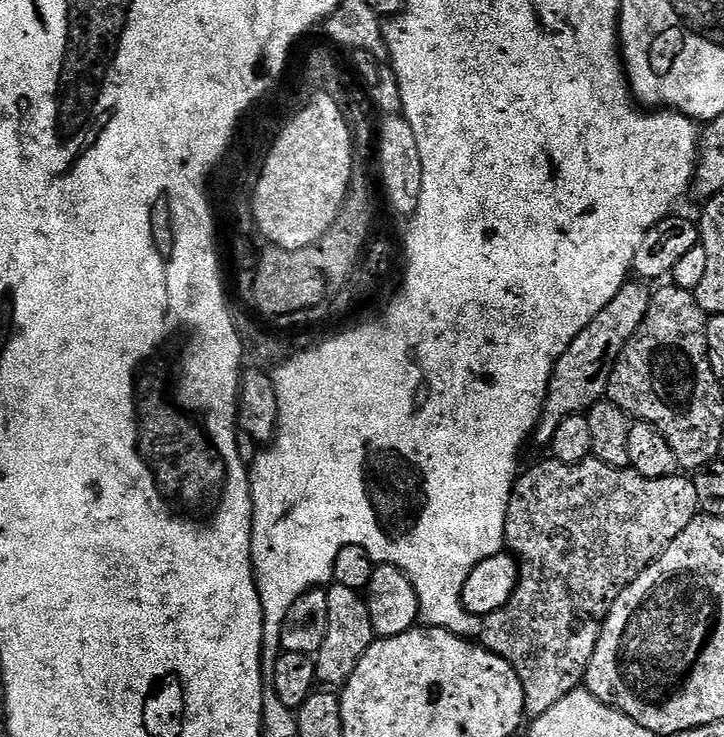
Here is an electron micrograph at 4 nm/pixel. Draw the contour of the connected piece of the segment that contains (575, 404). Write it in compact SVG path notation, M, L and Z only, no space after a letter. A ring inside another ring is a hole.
M647 283L624 284L622 290L618 290L618 294L610 298L610 302L598 314L598 318L594 318L594 322L590 322L590 326L586 326L586 330L582 330L582 334L578 334L574 342L570 342L566 354L558 358L552 371L548 393L544 399L544 411L540 413L540 420L536 424L534 440L544 446L551 445L554 434L558 426L562 426L564 419L587 413L592 405L605 399L610 374L626 342L630 342L634 330L642 326L642 318L646 318L646 310L650 310L651 301L652 292Z

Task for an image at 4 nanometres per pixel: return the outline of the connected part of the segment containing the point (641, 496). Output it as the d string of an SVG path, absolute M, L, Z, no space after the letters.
M545 458L541 464L536 464L533 468L526 469L525 472L523 469L517 475L516 482L512 485L512 497L506 510L504 543L507 551L516 557L520 565L520 577L510 602L506 602L506 606L494 610L494 614L483 617L478 640L494 654L498 654L503 660L510 662L510 666L514 666L514 670L522 682L524 710L529 717L541 716L546 710L550 710L550 706L562 702L562 698L566 698L566 694L570 694L575 688L584 684L584 672L588 669L590 658L594 658L594 646L598 642L600 631L608 617L608 611L614 606L618 594L622 594L622 590L626 590L626 586L630 586L630 582L634 582L634 578L641 576L663 554L666 546L670 546L670 542L674 542L674 538L678 538L678 534L682 534L682 530L686 530L686 526L690 526L690 522L696 519L700 506L695 482L692 478L684 476L687 475L646 478L630 466L615 468L595 458L589 458L577 464L563 464L557 460Z

